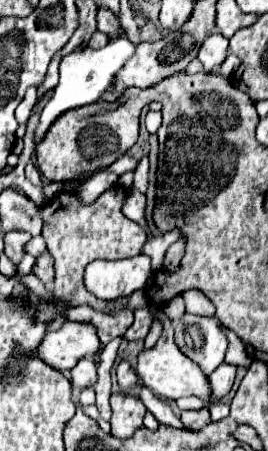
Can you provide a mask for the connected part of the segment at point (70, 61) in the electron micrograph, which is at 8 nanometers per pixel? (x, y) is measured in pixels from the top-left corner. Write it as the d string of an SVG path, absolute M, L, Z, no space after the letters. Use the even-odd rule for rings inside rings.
M122 36L122 38L110 40L104 48L98 48L98 50L80 48L64 56L60 62L60 82L40 112L40 122L34 130L34 144L38 144L46 136L48 128L58 120L58 116L62 116L64 112L72 108L80 108L80 106L96 102L96 98L100 98L100 94L108 88L108 82L112 82L112 74L116 74L116 70L124 66L124 60L128 60L128 54L132 54L132 46L134 44Z

